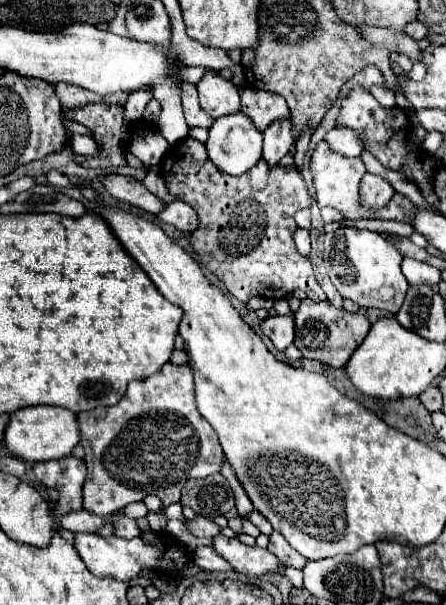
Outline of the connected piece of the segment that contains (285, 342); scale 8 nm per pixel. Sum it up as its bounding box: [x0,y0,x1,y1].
[261,315,293,351]

